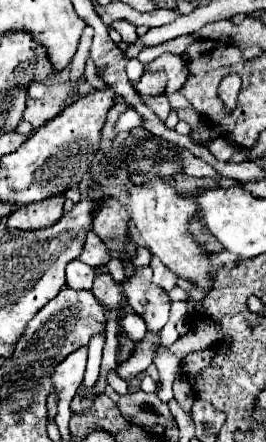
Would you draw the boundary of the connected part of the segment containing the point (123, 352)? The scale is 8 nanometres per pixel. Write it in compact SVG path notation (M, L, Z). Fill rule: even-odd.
M118 332L118 342L120 342L120 346L118 346L118 364L122 364L122 362L126 362L130 358L136 342L130 340L124 332Z

